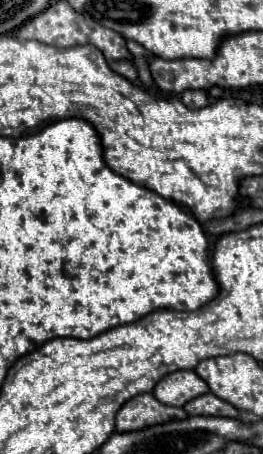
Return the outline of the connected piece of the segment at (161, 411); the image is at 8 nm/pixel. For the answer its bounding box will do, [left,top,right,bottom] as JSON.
[116,394,188,432]

